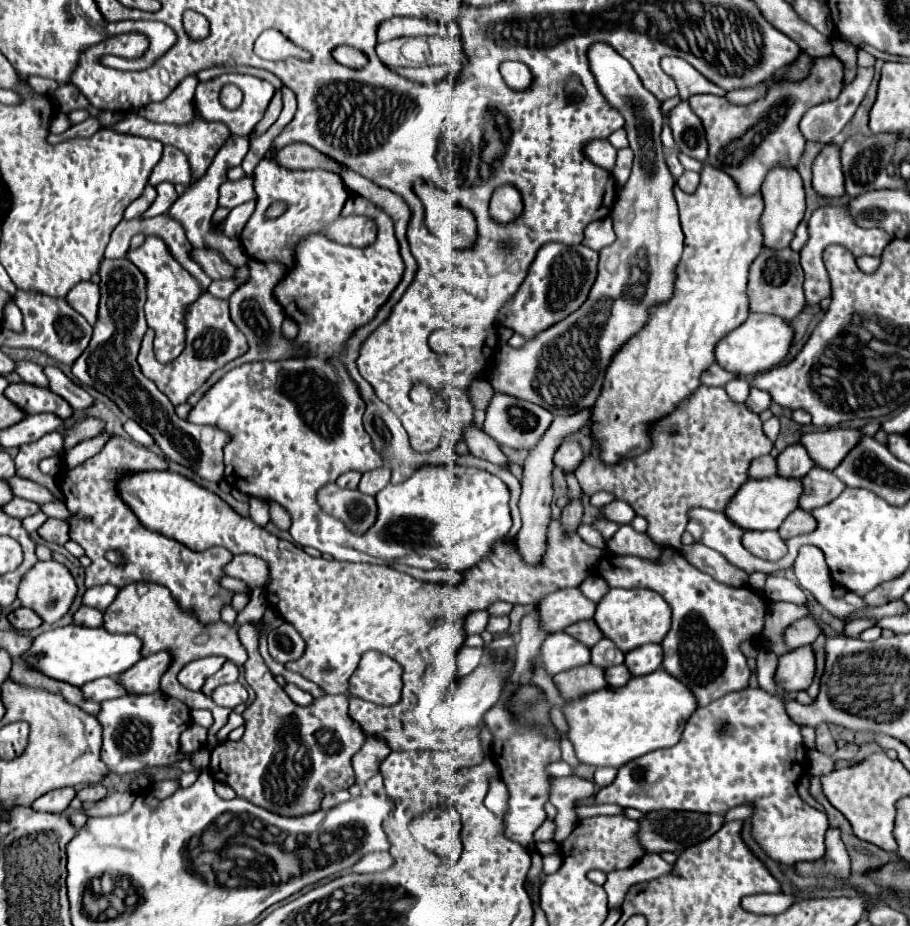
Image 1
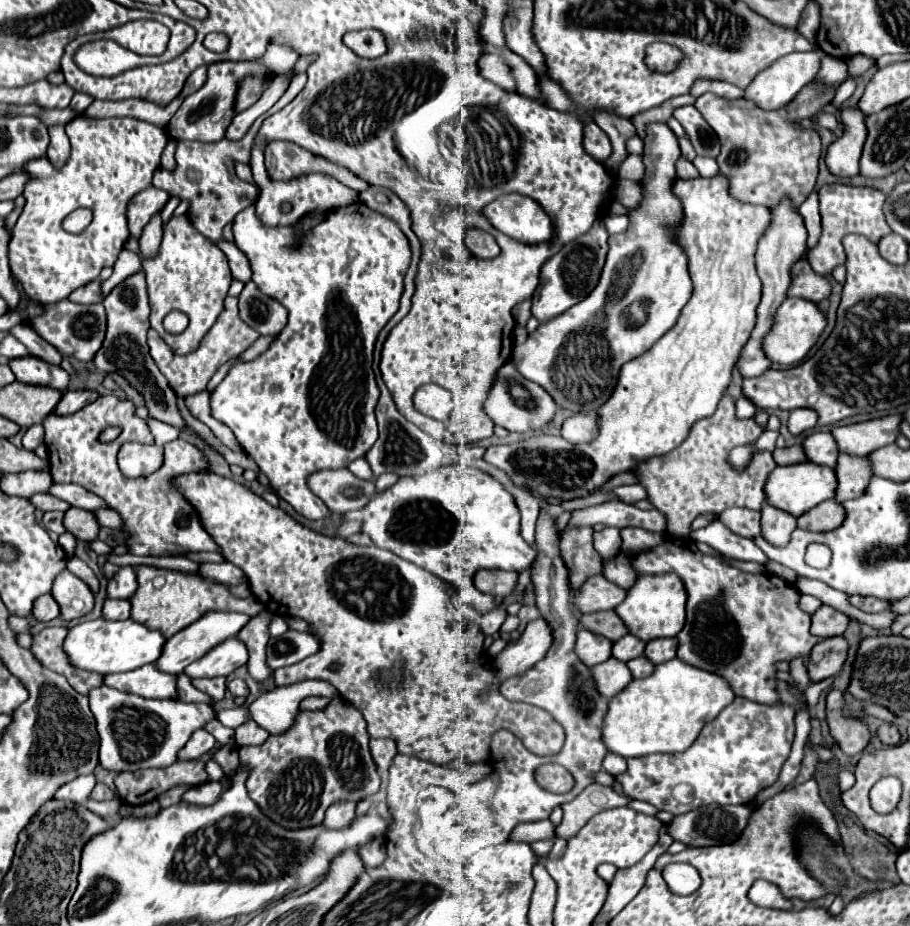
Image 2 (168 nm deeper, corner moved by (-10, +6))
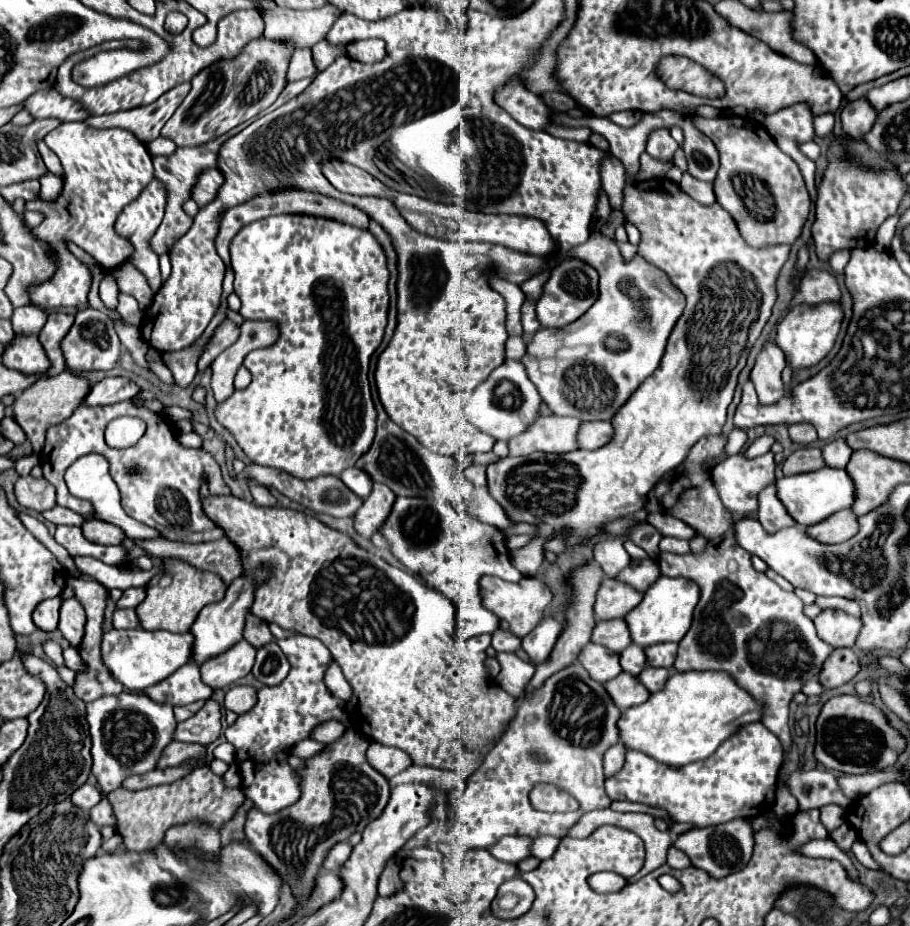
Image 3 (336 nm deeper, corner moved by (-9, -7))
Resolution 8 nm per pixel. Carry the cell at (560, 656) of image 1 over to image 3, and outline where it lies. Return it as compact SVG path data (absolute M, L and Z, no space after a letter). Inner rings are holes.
M587 643L583 647L583 651L579 653L579 663L587 669L591 679L599 683L609 681L623 671L619 665L619 655L597 643Z

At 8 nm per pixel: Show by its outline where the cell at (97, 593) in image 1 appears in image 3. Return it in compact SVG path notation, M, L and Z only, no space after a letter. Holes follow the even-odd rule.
M131 587L131 589L125 589L123 591L123 595L121 595L121 599L117 601L117 607L119 609L131 609L131 607L137 607L141 601L143 601L143 597L145 597L145 591L141 589L141 587Z

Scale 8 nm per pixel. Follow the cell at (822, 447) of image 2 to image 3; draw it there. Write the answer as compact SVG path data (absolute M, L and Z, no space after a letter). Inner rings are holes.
M837 439L837 441L831 441L827 445L823 445L823 459L825 459L825 465L827 467L833 467L833 469L843 469L851 457L851 449L847 447L845 439Z

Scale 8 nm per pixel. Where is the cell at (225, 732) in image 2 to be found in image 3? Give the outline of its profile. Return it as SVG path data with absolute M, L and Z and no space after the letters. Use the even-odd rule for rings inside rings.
M175 741L171 745L167 745L163 759L159 763L159 769L171 767L171 765L179 765L183 761L187 761L189 757L199 757L205 755L207 745L199 745L199 743L183 743L183 741Z

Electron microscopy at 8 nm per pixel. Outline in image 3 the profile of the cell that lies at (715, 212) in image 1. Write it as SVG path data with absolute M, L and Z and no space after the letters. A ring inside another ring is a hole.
M651 179L625 185L621 211L625 213L625 219L641 233L639 255L663 269L671 277L671 283L687 297L687 307L667 341L661 365L639 385L639 391L635 391L635 395L631 395L631 399L611 419L615 435L605 447L597 451L577 449L567 455L547 455L537 451L519 459L503 457L487 465L487 487L501 503L509 519L515 523L537 523L541 535L555 535L557 531L565 529L567 533L563 539L569 545L597 535L599 527L607 521L643 509L643 499L647 499L647 493L655 487L655 483L667 471L677 469L689 449L703 435L717 435L723 429L727 407L737 385L737 375L745 367L749 349L771 315L777 297L775 279L791 249L789 245L765 249L751 247L739 235L735 219L723 207L719 207L719 203L703 207L669 179ZM693 357L699 357L699 375L695 373Z

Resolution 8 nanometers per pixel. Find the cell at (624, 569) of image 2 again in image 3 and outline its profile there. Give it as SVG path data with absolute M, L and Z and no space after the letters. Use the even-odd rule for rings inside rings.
M641 559L641 561L631 561L619 575L617 579L621 583L627 583L635 587L635 591L647 591L649 585L659 577L659 565L655 559Z

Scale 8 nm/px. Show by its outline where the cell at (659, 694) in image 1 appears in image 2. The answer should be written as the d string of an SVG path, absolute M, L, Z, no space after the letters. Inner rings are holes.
M672 658L658 664L652 676L634 680L610 700L602 740L608 750L624 758L654 752L684 752L698 738L704 724L714 720L734 698L736 694L722 676Z

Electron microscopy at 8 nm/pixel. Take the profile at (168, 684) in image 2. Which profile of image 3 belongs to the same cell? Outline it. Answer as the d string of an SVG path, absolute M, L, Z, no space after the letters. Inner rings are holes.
M187 663L187 667L179 667L175 675L169 675L163 679L163 683L155 683L155 687L147 687L143 695L149 699L155 699L157 703L171 703L175 705L189 705L199 699L209 699L213 693L211 687L207 687L201 681L199 667L195 663Z

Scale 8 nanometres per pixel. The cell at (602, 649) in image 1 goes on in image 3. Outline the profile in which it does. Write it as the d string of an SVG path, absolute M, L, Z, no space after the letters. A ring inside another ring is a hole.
M629 645L623 653L621 653L621 667L623 671L631 673L631 675L639 675L645 667L645 651L639 645Z

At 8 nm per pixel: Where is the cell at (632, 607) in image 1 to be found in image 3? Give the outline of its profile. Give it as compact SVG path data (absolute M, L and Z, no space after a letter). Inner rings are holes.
M659 577L643 593L643 601L625 617L633 643L637 643L639 647L651 647L657 643L679 643L691 627L691 617L697 601L699 587L693 581L687 581L683 577Z

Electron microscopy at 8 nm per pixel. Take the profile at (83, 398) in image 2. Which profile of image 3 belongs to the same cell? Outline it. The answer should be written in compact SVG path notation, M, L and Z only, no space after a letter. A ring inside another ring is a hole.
M109 377L99 381L97 385L91 387L87 397L83 399L83 405L87 407L99 407L99 405L113 405L119 401L133 399L139 393L137 385L129 383L127 379L121 377Z

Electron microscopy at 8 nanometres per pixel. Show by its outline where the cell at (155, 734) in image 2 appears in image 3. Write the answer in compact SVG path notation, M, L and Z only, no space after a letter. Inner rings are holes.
M129 691L87 703L87 723L93 739L93 775L105 795L119 789L127 777L157 769L165 747L175 739L177 727L171 705L161 705L141 693Z

